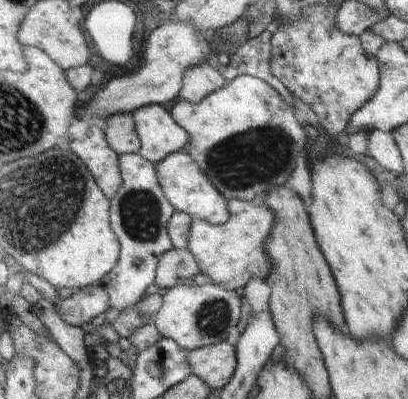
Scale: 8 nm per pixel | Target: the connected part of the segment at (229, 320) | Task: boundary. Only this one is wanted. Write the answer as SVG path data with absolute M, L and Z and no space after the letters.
M193 282L178 283L163 291L163 302L152 323L162 338L174 340L186 351L211 346L223 341L234 345L239 340L238 319L240 317L240 299L232 290L218 284L205 283L198 285Z

